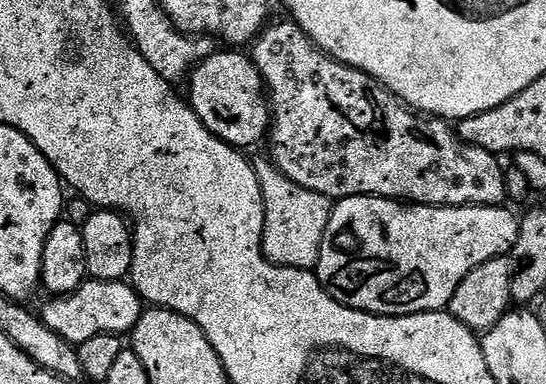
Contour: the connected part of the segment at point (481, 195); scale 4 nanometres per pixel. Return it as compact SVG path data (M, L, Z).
M293 20L286 21L272 21L253 43L253 51L255 50L253 61L263 77L263 85L267 88L273 115L269 131L269 143L271 142L269 158L285 177L291 178L295 184L301 184L303 188L309 188L309 192L323 194L332 200L364 194L370 198L393 198L417 206L503 206L508 201L503 175L504 163L499 163L502 161L490 150L462 142L450 121L424 116L412 110L393 92L385 89L373 76L337 61L336 58L326 54Z

